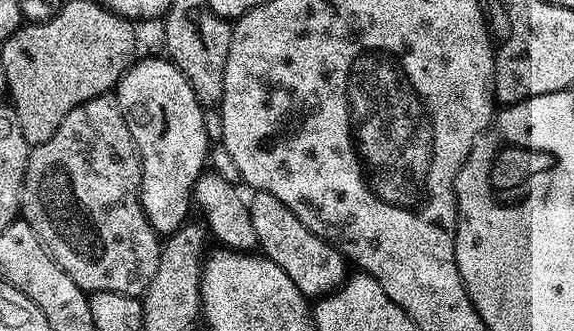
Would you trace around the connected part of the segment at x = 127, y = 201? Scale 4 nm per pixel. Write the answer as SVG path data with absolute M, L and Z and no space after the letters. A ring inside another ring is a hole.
M114 95L93 97L80 103L75 109L68 111L68 115L64 115L60 127L56 127L56 131L50 135L47 141L33 146L30 150L30 158L26 160L26 170L22 180L21 220L26 221L28 227L32 227L32 231L36 231L40 243L49 251L52 259L56 259L56 263L60 267L64 267L64 271L68 271L68 275L72 275L72 283L76 283L86 290L87 294L96 291L116 291L120 295L141 298L142 294L146 292L148 283L152 283L152 275L156 275L156 267L160 267L160 255L162 254L160 237L148 223L138 194L138 184L141 178L142 164L138 158L138 148L132 139L132 131L128 131L128 123L124 123L124 115L120 115L118 99Z

